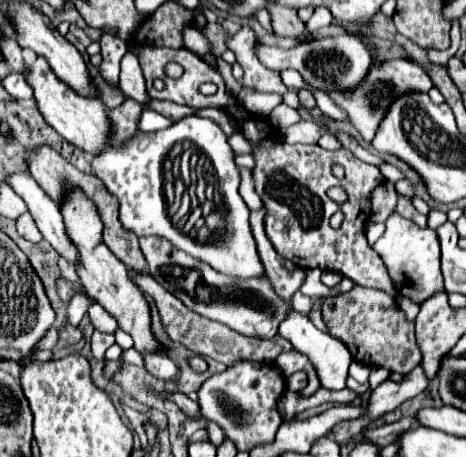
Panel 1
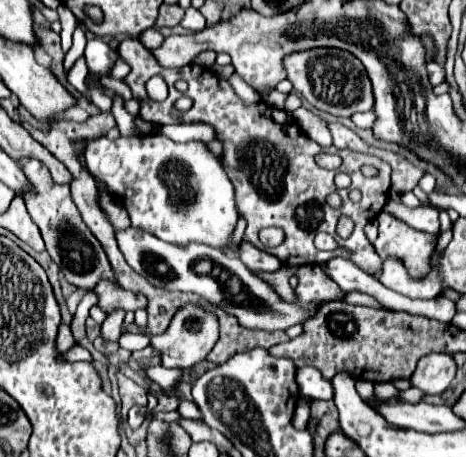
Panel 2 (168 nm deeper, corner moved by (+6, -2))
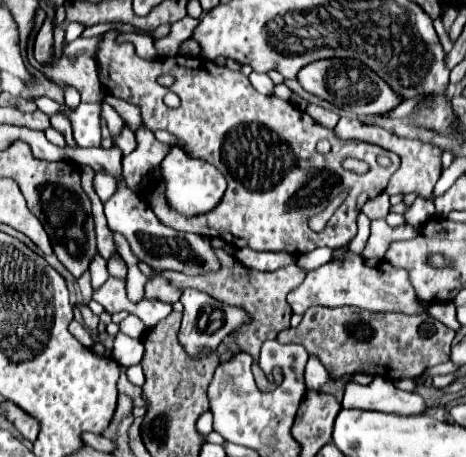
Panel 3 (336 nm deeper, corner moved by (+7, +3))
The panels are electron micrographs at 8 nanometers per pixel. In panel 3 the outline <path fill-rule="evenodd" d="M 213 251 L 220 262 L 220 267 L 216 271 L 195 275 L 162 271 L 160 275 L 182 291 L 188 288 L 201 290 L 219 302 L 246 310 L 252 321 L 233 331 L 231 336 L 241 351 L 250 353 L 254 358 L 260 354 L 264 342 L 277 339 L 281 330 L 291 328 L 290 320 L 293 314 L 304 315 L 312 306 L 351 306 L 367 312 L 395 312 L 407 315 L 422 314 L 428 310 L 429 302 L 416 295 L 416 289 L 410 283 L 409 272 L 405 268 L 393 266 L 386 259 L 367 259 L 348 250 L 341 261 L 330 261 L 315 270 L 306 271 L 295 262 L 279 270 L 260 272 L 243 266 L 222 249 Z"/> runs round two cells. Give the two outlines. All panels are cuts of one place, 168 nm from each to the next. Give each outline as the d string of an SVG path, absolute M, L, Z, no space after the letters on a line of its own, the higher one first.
M213 249L214 255L219 259L220 267L216 271L209 271L203 274L183 274L176 271L162 271L161 277L167 278L171 284L182 291L188 288L201 290L209 296L213 296L219 302L225 302L228 305L242 307L252 317L248 325L242 326L239 330L232 333L237 346L251 356L258 356L261 347L267 340L275 340L281 330L291 328L290 320L293 315L292 308L288 305L286 298L288 293L300 286L307 276L307 271L298 263L292 263L290 266L284 266L279 270L271 272L260 272L243 266L238 260L234 260L230 254L222 249Z
M346 251L344 259L333 260L315 270L307 271L302 284L286 298L293 314L304 315L312 306L330 308L351 306L367 312L395 312L407 315L426 313L428 303L416 295L409 272L390 264L386 259L373 260Z

